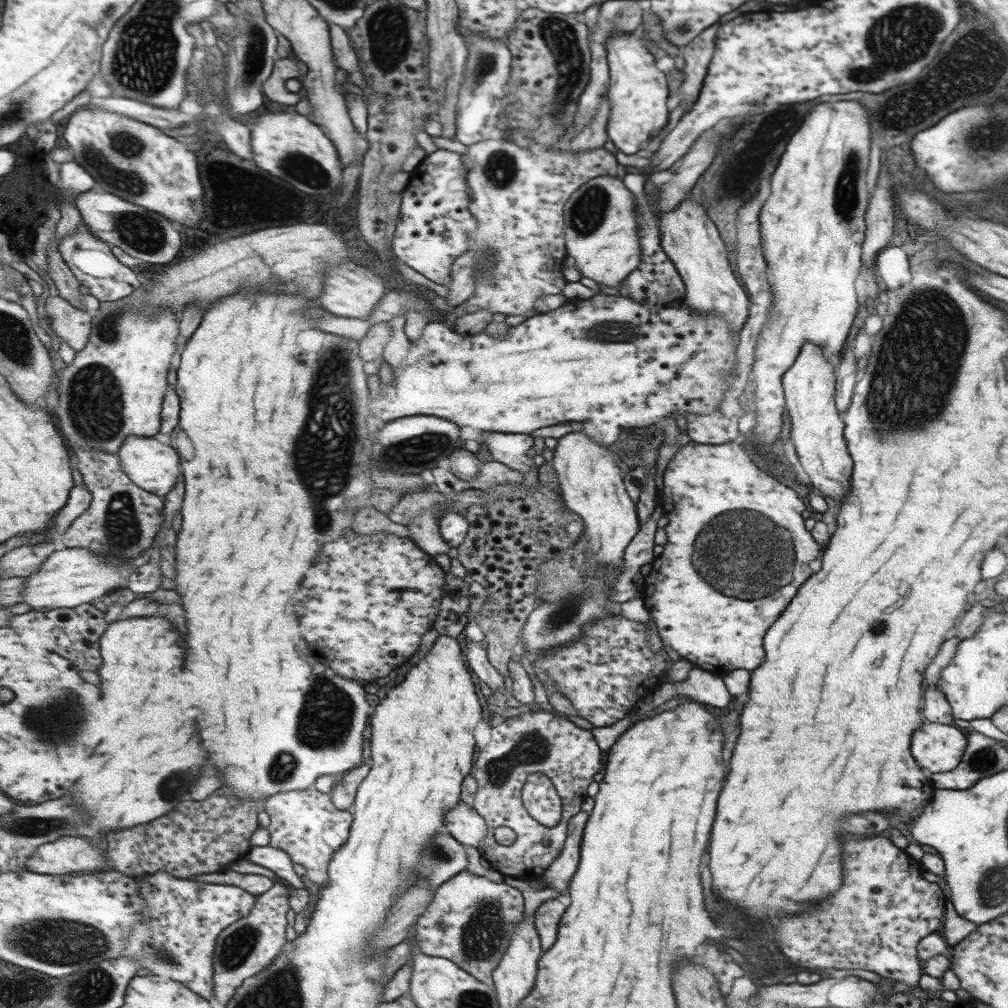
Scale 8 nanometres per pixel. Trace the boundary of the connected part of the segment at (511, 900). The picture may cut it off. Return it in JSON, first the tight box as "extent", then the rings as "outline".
{"extent":[416,870,524,985],"outline":[[[464,870],[435,890],[430,905],[416,921],[418,948],[428,956],[447,957],[484,984],[492,985],[496,967],[524,918],[524,902],[518,888]]]}

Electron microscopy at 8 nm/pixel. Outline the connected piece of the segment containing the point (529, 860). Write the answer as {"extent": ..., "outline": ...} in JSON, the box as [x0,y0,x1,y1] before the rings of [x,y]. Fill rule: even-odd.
{"extent":[473,710,602,880],"outline":[[[532,710],[527,714],[520,714],[513,718],[508,717],[503,723],[494,725],[491,729],[490,741],[484,748],[480,748],[478,753],[474,774],[478,789],[476,789],[473,806],[481,813],[489,829],[487,840],[483,846],[480,846],[479,853],[484,860],[490,863],[492,869],[496,869],[504,875],[523,880],[527,880],[530,876],[542,876],[563,850],[571,817],[580,812],[588,784],[594,782],[594,776],[602,770],[602,762],[600,762],[602,752],[592,736],[591,730],[582,729],[568,719],[562,720],[562,718],[543,710]],[[534,772],[544,773],[553,782],[558,796],[561,798],[563,806],[561,820],[554,827],[546,827],[540,825],[536,820],[532,820],[528,816],[525,806],[520,803],[520,792],[522,794],[524,783],[526,783],[528,775]],[[503,826],[512,828],[516,832],[516,840],[506,848],[498,846],[492,835],[495,828]]]}

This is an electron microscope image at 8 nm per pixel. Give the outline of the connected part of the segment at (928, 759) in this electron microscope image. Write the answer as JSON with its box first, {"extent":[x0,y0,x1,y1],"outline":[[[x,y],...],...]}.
{"extent":[912,721,966,773],"outline":[[[925,721],[912,732],[912,756],[914,760],[931,773],[948,772],[963,762],[966,754],[966,736],[958,730],[958,726],[946,726],[931,721]]]}

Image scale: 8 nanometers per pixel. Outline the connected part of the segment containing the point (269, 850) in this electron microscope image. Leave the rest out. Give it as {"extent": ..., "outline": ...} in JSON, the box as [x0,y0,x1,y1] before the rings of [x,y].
{"extent":[246,845,306,888],"outline":[[[274,845],[253,846],[246,858],[274,871],[278,876],[277,879],[286,880],[297,888],[306,888],[304,878],[298,876],[298,872],[294,868],[295,860],[286,850]]]}

